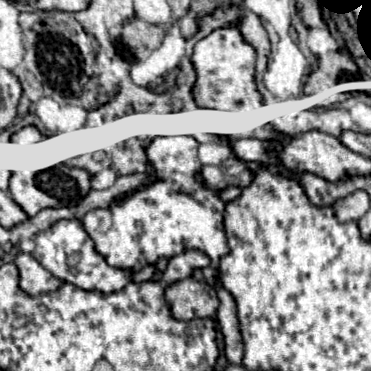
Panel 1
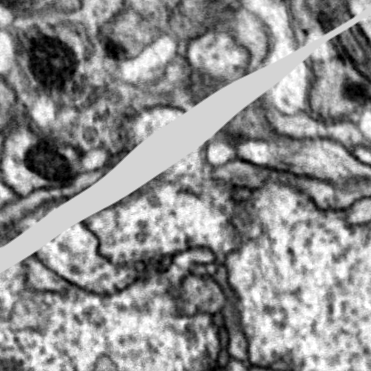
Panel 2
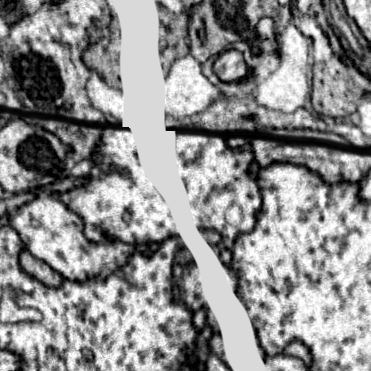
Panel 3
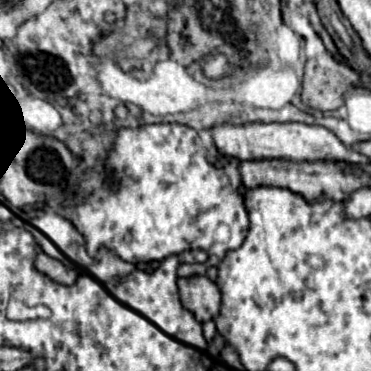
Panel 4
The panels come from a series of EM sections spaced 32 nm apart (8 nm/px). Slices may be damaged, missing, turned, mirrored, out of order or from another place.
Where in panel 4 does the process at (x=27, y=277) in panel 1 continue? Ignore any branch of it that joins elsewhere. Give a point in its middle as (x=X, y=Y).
(x=54, y=269)

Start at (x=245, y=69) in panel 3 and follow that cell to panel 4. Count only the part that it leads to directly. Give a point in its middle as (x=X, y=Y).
(x=218, y=66)

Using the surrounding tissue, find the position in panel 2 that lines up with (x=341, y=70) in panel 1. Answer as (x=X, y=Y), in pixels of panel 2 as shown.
(x=345, y=79)

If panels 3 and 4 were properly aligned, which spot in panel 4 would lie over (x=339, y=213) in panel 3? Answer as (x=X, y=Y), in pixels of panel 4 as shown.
(x=322, y=231)

